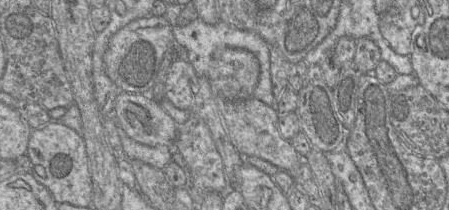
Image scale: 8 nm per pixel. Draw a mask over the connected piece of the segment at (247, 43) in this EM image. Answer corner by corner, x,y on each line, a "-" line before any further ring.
197,18
186,26
174,26
173,35
175,40
182,46
184,46
189,55
189,62
194,67
198,76
207,76
210,68
210,62
212,60
213,53
218,48
238,48
244,49
253,53
260,64
260,75
258,84
254,90
256,99
264,102
266,105
277,110
277,102
273,95
273,86
271,79
271,62
270,62
270,46
262,39
258,34
252,31
238,29
235,26
219,21
217,24
210,25

